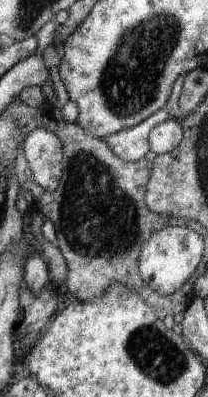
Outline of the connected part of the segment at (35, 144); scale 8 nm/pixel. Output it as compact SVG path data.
M34 128L24 137L22 154L35 183L45 191L55 191L63 171L64 149L60 139L45 128Z

